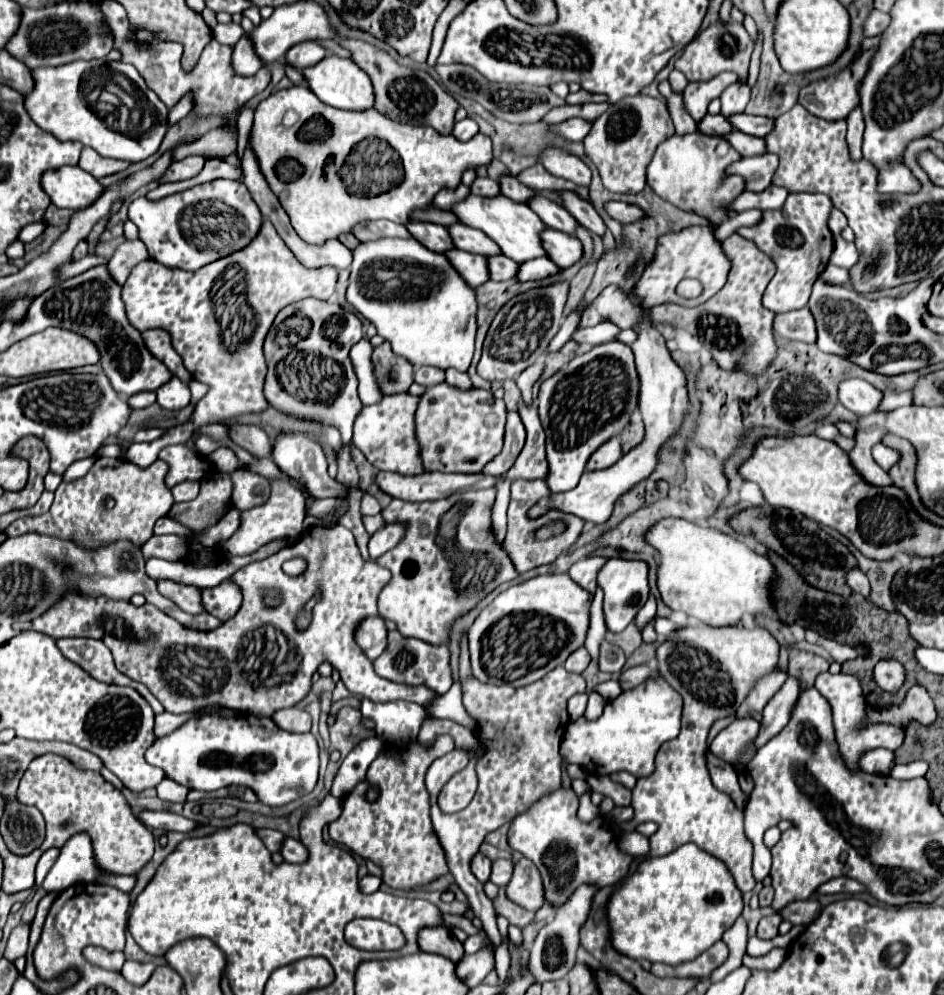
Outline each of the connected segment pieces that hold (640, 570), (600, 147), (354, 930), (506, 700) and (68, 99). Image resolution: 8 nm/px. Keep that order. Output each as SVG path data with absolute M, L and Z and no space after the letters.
M621 558L607 560L605 566L597 572L597 586L603 590L603 614L605 614L607 630L617 634L633 622L637 612L647 602L649 596L647 564L639 560L621 560Z
M637 94L633 98L621 98L621 102L611 104L605 114L601 114L591 132L585 136L585 152L597 166L601 180L607 190L621 194L637 194L645 188L645 170L653 158L659 142L675 134L673 120L669 116L667 104L659 98Z
M351 920L345 926L345 940L361 950L399 950L405 944L403 932L381 920Z
M467 634L461 636L459 646L461 646L459 682L463 690L463 706L467 714L475 720L475 738L483 748L483 756L479 756L475 764L479 788L469 806L463 808L461 812L443 814L437 806L437 796L441 788L455 772L463 770L469 762L469 750L465 748L455 748L443 758L437 758L425 774L425 788L429 790L431 798L433 830L441 840L441 846L449 860L449 874L455 878L455 884L465 892L473 914L481 920L483 930L497 948L503 942L503 936L497 930L495 910L491 900L483 892L483 884L477 882L477 878L473 876L469 862L473 854L477 854L483 838L489 832L511 822L517 814L527 810L537 798L561 786L559 744L565 734L565 726L569 724L567 700L577 692L585 692L585 680L581 674L571 674L563 666L557 666L555 670L545 674L545 678L521 688L513 688L507 684L505 686L483 684L471 674Z
M75 60L57 68L31 70L31 74L35 88L33 92L23 96L25 110L39 128L51 132L59 140L77 140L85 146L91 146L105 158L117 158L127 162L141 162L159 150L163 136L167 132L169 110L157 98L157 94L145 86L143 78L131 64L111 62L111 66L107 66L105 60Z

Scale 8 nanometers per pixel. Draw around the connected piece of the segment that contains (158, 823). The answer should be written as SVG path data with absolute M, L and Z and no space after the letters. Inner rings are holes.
M139 810L137 818L151 830L175 830L175 832L191 832L197 828L197 824L185 816L173 814L173 812L153 812L153 810Z

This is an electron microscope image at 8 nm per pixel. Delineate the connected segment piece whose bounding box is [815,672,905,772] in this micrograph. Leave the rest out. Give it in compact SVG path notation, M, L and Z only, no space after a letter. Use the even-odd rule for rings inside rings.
M823 672L815 678L815 688L821 692L821 696L829 702L831 710L833 710L833 726L835 726L835 738L837 738L837 744L839 744L839 750L841 750L841 758L845 758L845 766L849 766L851 772L857 772L861 766L859 766L859 760L865 752L869 750L875 750L875 748L887 748L887 750L897 750L901 744L903 744L903 738L905 738L905 732L897 726L891 726L891 724L875 724L875 726L867 726L865 730L859 728L861 720L865 718L865 696L863 696L863 690L861 690L861 684L855 676L849 676L849 674L829 674L829 672Z

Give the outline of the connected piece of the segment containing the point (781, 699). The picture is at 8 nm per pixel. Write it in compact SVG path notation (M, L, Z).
M787 678L787 682L781 686L781 690L763 708L763 718L759 722L761 728L759 728L757 738L753 740L753 746L757 750L765 742L769 742L769 738L777 736L779 730L789 722L789 716L797 702L797 696L799 696L799 680Z

